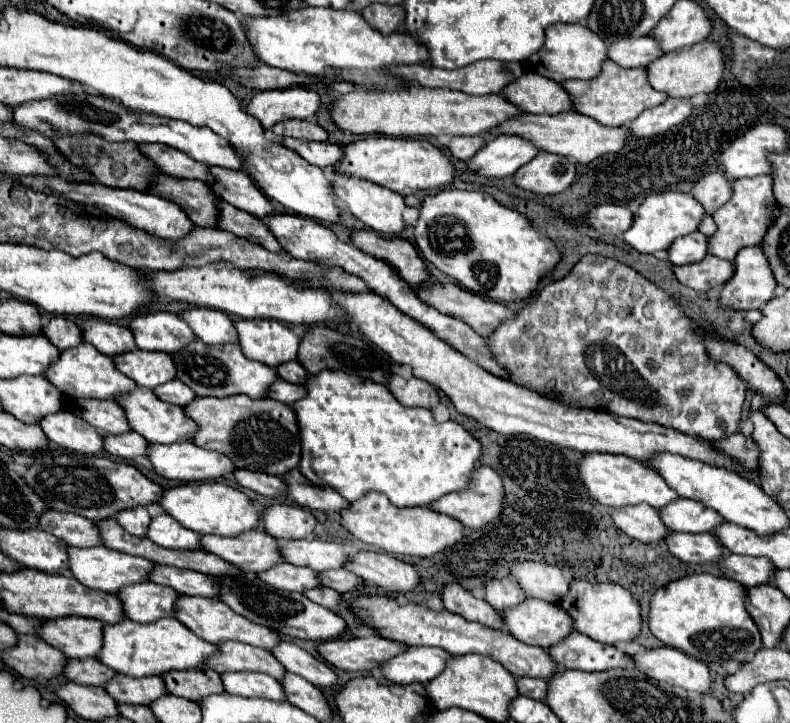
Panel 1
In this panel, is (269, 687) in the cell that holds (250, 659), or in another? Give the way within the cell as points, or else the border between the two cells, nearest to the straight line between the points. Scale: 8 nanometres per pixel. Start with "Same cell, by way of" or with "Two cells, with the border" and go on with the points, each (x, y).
Two cells, with the border (221, 675), (229, 672), (258, 672), (268, 674), (269, 676), (274, 676), (277, 680), (282, 681)

